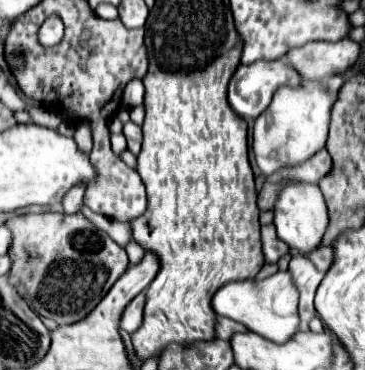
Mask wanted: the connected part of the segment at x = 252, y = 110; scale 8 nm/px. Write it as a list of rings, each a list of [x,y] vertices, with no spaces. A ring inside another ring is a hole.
[[[285,59],[269,61],[269,63],[257,61],[251,65],[239,65],[229,83],[229,103],[239,117],[257,119],[271,103],[271,97],[277,91],[277,87],[283,87],[283,85],[297,87],[297,83],[301,83],[301,81],[303,81],[301,75],[297,71],[293,71],[293,67],[289,67],[289,63]]]

